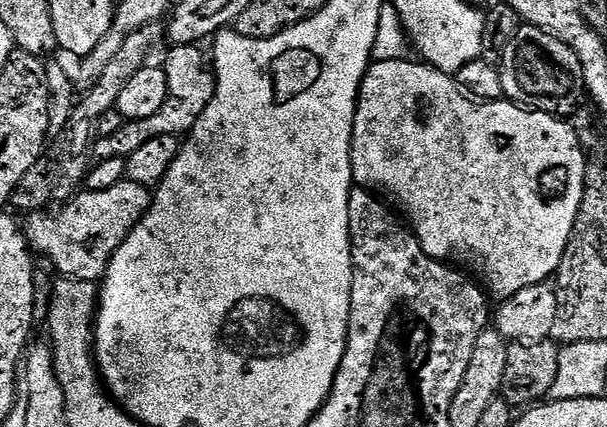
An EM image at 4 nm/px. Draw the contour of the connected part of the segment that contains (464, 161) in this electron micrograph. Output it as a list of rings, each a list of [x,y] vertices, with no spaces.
[[[411,58],[380,59],[372,63],[363,75],[363,81],[359,87],[359,100],[355,103],[355,121],[351,135],[351,175],[354,183],[360,188],[366,188],[378,194],[388,205],[396,204],[403,211],[402,219],[409,225],[411,235],[427,257],[431,260],[462,266],[472,277],[479,276],[475,277],[478,283],[492,297],[495,295],[496,301],[508,300],[522,288],[550,281],[559,271],[559,264],[563,260],[575,219],[579,213],[579,205],[573,201],[585,187],[585,168],[579,165],[577,157],[571,156],[571,152],[578,150],[579,144],[581,148],[580,137],[578,140],[571,133],[571,128],[567,125],[570,123],[566,119],[521,108],[506,98],[494,102],[472,102],[448,73],[438,72],[426,62],[418,63],[414,64]]]

